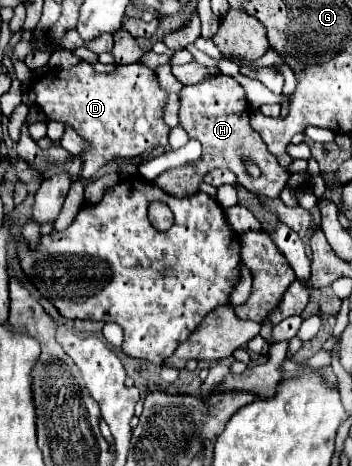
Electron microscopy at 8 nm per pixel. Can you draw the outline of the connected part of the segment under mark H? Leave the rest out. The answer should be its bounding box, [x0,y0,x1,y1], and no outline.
[156,74,290,199]

